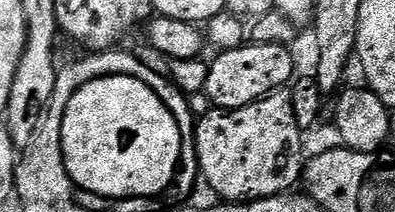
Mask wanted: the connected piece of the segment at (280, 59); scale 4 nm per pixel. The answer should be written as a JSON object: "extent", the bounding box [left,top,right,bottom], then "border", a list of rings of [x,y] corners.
{"extent":[203,42,294,111],"border":[[[253,42],[236,46],[234,50],[220,51],[214,62],[208,63],[209,75],[203,91],[214,107],[224,111],[250,106],[294,81],[293,54],[288,45],[280,42]]]}

